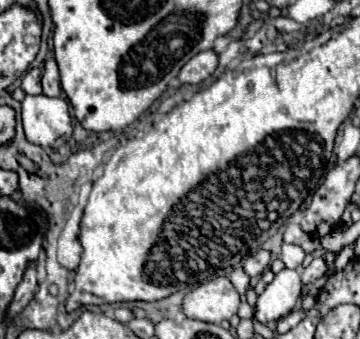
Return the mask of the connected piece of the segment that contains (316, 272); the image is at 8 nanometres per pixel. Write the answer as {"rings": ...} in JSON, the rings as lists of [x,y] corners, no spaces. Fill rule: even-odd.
{"rings":[[[324,256],[314,258],[314,260],[310,262],[310,266],[306,266],[306,268],[302,270],[302,282],[304,282],[304,284],[310,284],[310,282],[318,280],[320,276],[324,276],[326,270],[328,270],[328,266],[326,266],[326,262],[324,262]]]}

